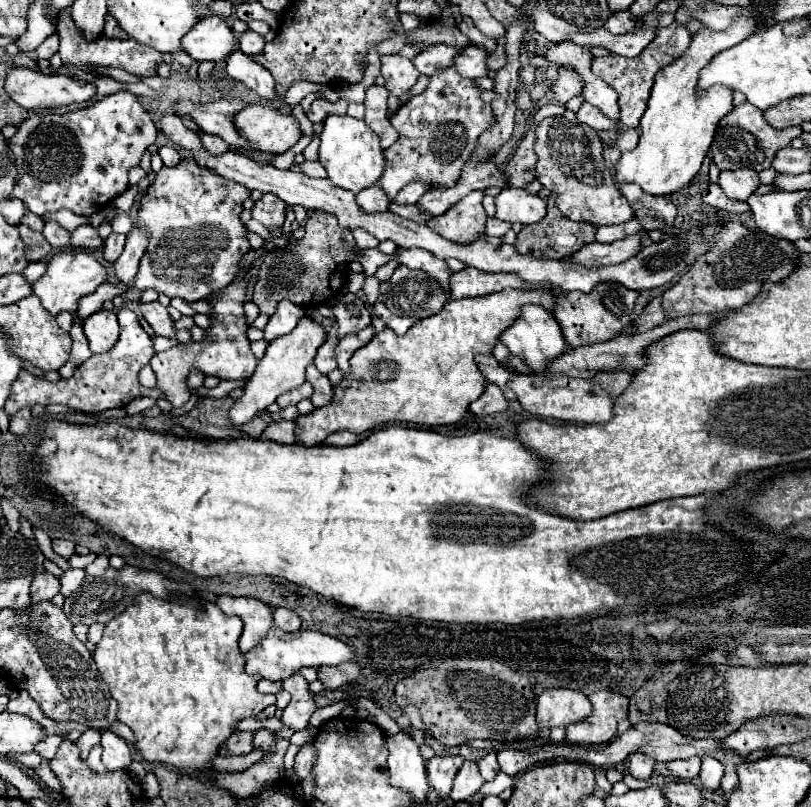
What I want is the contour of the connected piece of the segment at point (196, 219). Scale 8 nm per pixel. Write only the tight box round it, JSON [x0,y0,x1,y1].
[133,159,251,297]

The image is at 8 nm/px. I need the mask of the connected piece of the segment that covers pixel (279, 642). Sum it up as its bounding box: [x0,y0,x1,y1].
[245,629,355,681]

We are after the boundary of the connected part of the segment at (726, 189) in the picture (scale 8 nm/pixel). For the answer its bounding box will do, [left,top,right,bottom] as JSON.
[719,169,759,201]

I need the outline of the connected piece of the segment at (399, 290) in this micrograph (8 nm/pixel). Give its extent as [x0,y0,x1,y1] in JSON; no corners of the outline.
[373,265,451,335]

